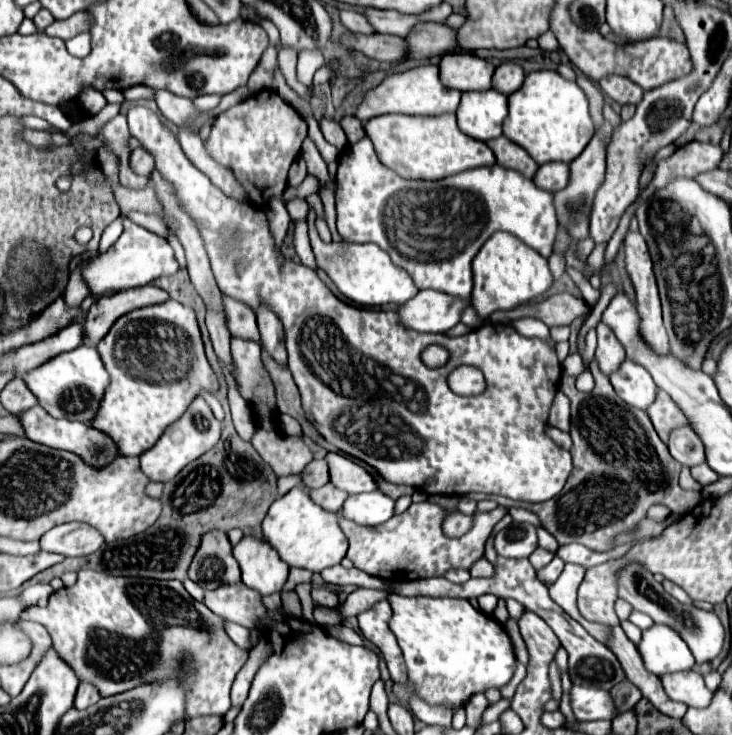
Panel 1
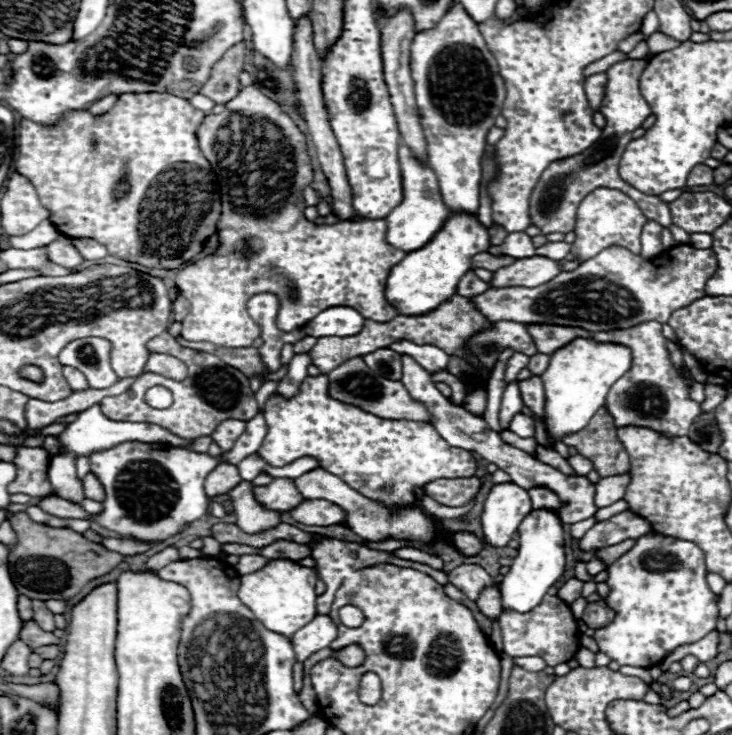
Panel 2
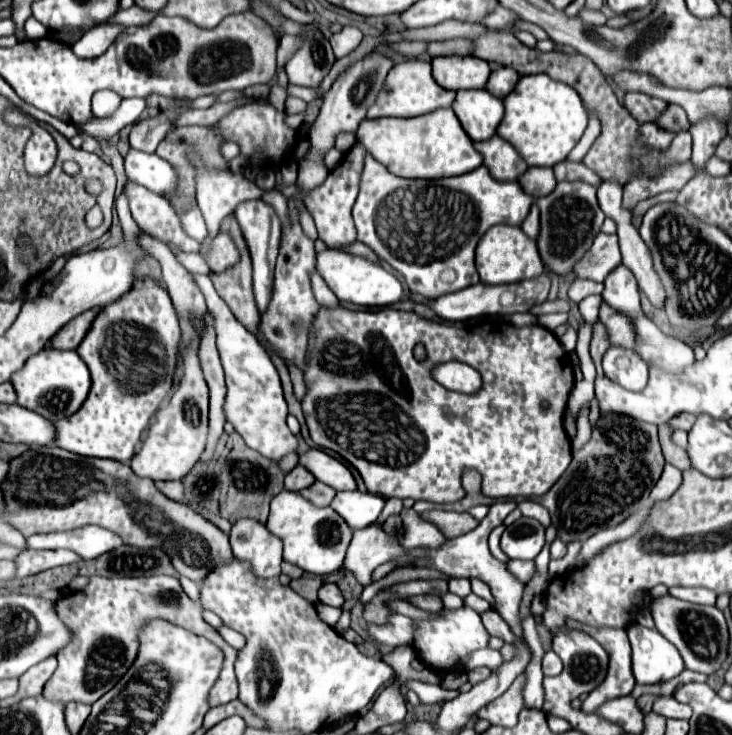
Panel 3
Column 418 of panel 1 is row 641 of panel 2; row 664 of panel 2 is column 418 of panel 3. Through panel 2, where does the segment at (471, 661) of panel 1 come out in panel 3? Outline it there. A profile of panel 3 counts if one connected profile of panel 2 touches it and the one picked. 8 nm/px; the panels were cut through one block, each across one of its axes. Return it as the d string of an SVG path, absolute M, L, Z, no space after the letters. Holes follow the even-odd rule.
M458 608L458 610L442 610L442 618L438 620L418 620L414 650L416 656L434 670L454 670L472 650L486 648L490 634L486 632L480 614L472 608Z

